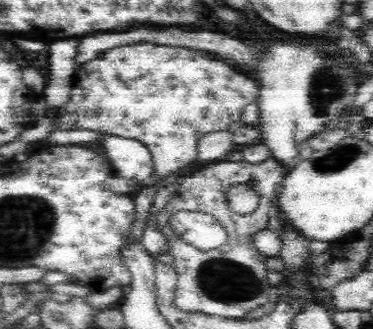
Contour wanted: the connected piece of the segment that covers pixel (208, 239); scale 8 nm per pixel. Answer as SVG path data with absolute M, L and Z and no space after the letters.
M182 210L170 219L173 231L191 248L217 249L228 240L226 229L211 214Z

